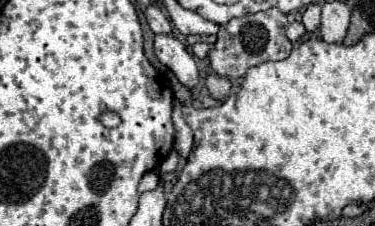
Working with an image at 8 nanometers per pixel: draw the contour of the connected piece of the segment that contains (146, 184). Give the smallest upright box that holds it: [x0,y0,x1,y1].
[138,171,158,193]

